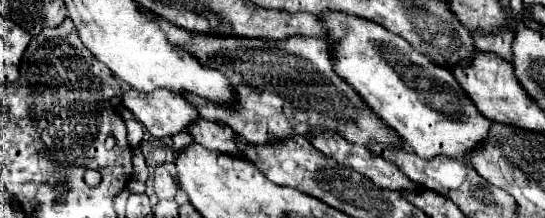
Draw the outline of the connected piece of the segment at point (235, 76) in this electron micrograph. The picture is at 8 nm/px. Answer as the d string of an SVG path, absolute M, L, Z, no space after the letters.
M154 16L154 20L160 22L160 28L176 44L192 50L192 54L198 54L198 58L206 66L216 66L216 70L228 74L230 82L236 86L236 94L240 94L242 110L236 110L236 114L232 114L232 110L220 110L218 106L212 106L212 102L204 102L202 98L186 100L196 106L200 118L228 124L248 144L268 144L270 138L288 140L292 136L304 136L318 128L320 132L334 130L348 142L360 146L404 146L404 140L398 136L398 132L380 122L380 116L372 112L372 108L360 98L360 94L334 72L334 58L330 48L326 46L326 40L292 36L288 40L272 42L256 38L196 36L172 26L170 22L164 22L162 18Z

